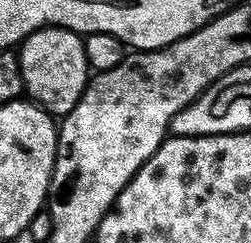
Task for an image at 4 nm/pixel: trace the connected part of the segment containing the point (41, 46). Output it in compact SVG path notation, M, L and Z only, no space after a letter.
M37 29L17 49L26 96L52 115L66 115L87 90L89 70L83 37L72 29Z

